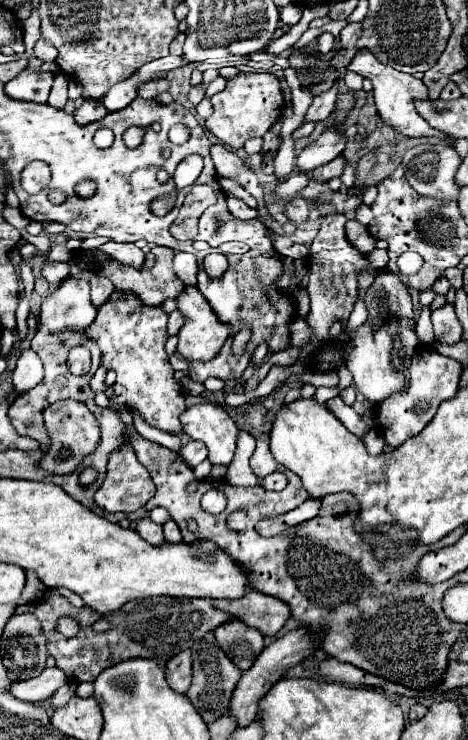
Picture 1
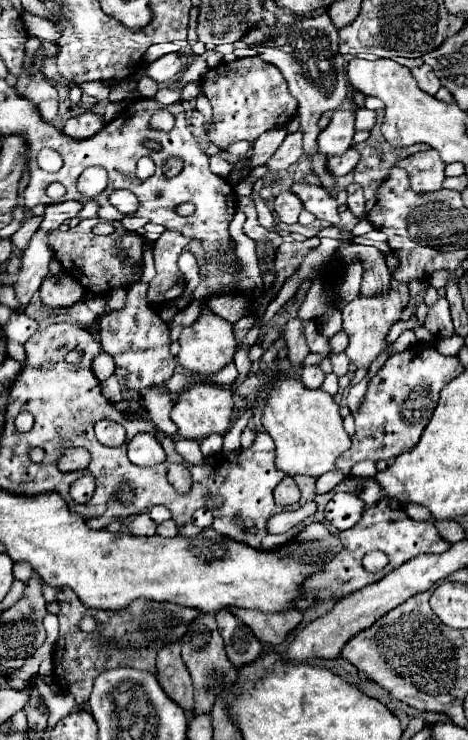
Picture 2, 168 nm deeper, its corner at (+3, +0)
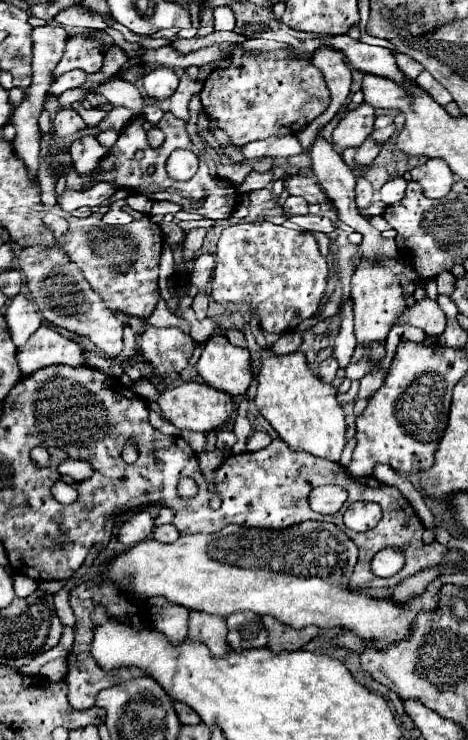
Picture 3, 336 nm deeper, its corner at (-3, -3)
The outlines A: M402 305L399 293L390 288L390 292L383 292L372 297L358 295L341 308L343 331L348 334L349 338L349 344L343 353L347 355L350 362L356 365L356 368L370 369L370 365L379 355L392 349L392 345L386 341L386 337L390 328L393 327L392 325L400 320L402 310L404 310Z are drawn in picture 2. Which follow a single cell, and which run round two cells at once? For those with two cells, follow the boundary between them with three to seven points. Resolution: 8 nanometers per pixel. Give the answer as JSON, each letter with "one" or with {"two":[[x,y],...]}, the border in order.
{"A":"one"}

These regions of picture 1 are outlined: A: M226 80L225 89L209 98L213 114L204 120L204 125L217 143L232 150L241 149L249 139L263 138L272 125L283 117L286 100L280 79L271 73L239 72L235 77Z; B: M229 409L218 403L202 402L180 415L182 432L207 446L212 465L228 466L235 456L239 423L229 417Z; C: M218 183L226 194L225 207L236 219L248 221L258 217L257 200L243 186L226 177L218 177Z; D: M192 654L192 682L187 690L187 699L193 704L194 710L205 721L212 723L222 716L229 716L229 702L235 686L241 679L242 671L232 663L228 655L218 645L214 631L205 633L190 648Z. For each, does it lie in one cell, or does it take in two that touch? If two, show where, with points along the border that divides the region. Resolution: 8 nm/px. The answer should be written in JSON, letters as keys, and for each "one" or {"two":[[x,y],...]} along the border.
{"A":"one","B":"one","C":{"two":[[226,195],[229,194],[239,198],[255,210]]},"D":"one"}

